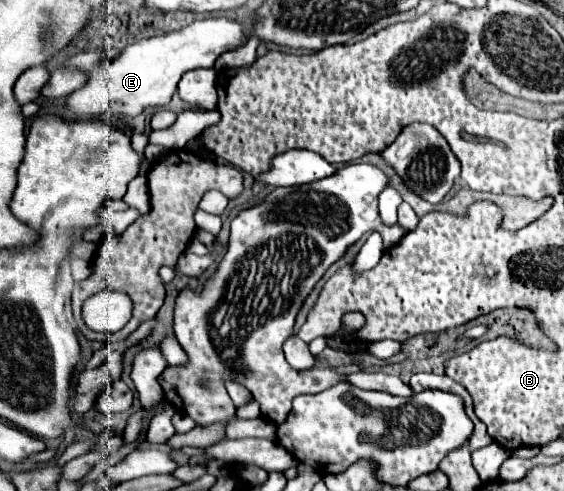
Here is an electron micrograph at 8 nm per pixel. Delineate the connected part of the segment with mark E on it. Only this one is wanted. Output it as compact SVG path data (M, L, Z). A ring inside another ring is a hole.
M206 17L206 19L198 19L178 31L170 31L164 35L156 35L150 39L140 39L134 45L128 45L122 55L118 59L112 61L104 61L100 69L92 71L88 77L88 83L84 87L80 87L78 91L74 91L66 103L70 105L72 117L74 119L94 119L100 117L104 113L116 113L116 115L130 115L136 117L140 115L144 109L148 107L158 107L158 105L166 105L170 103L178 81L182 79L182 75L186 71L192 69L202 69L202 67L214 67L216 59L226 53L226 51L234 51L240 45L246 43L246 35L244 35L244 27L236 21L236 19L228 19L228 17Z

